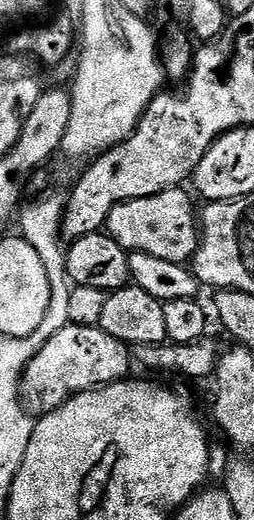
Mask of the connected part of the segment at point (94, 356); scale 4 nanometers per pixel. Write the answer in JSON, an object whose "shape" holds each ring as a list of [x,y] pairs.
{"shape":[[[69,324],[56,332],[25,367],[21,390],[30,409],[38,408],[44,414],[66,404],[73,396],[88,388],[100,388],[130,375],[131,352],[122,340],[111,338],[100,326]]]}

